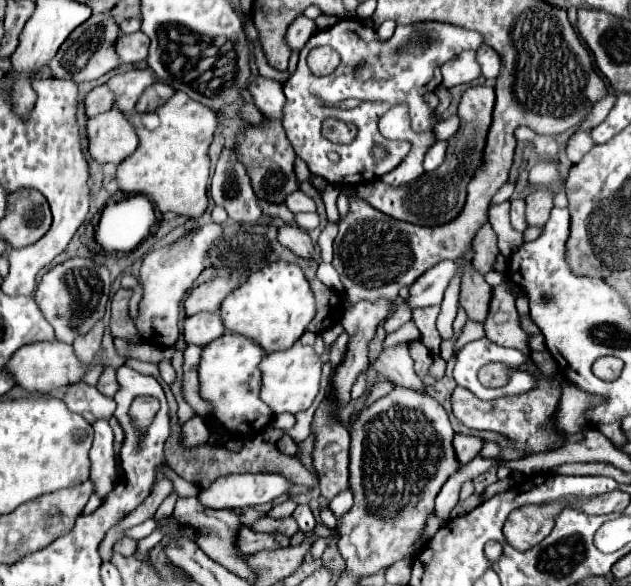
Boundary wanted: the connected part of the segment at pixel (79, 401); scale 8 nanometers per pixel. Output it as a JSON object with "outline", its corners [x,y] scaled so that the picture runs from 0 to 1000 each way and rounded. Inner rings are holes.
{"outline":[[[116,654],[103,660],[100,688],[109,695],[109,701],[135,712],[141,722],[147,722],[154,712],[173,715],[182,701],[182,684],[160,674],[151,660],[141,660],[135,654]]]}

